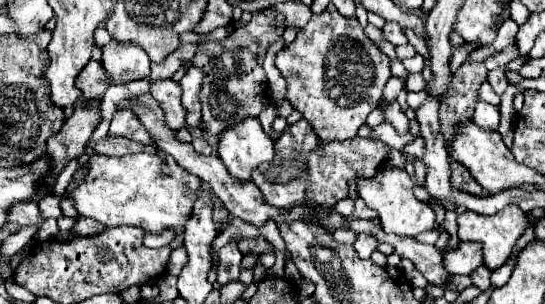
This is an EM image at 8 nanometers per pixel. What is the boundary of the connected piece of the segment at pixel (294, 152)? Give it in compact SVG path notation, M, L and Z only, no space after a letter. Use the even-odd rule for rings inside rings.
M299 120L285 128L275 142L275 158L269 166L261 164L253 172L253 182L263 192L267 204L279 208L291 208L299 204L319 204L333 208L339 200L349 196L349 180L351 178L371 178L377 168L387 160L389 146L375 138L359 138L345 140L339 144L333 140L331 144L323 144L319 148L319 140L315 140L315 132L311 132L311 124L307 120Z

